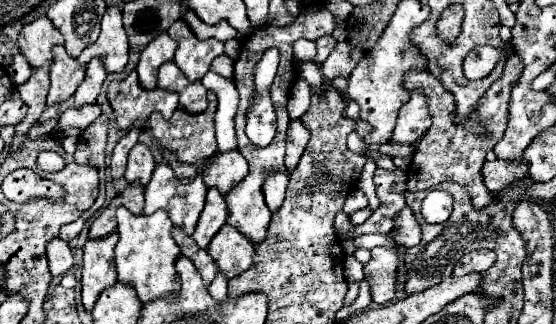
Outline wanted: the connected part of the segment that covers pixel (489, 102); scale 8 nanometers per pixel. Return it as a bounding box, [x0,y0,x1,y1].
[404,54,524,208]

